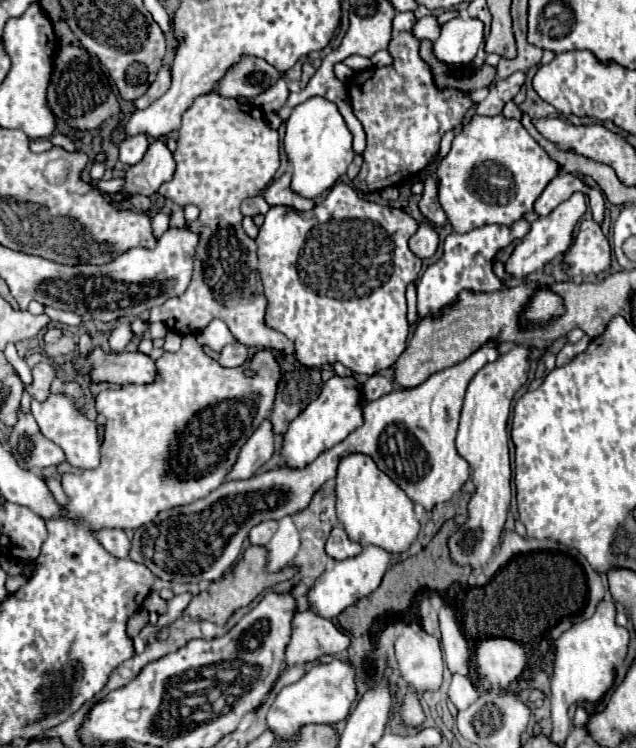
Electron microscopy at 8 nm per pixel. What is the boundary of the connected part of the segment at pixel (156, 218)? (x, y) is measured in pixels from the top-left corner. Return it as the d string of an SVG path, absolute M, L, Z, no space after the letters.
M156 212L152 216L152 232L154 232L156 238L160 238L168 230L168 220L170 220L170 216L166 216L162 212Z

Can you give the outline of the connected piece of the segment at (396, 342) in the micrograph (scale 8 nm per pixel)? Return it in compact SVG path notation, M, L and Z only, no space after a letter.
M338 182L330 194L308 212L272 206L258 230L258 272L268 298L266 326L288 336L296 346L296 358L310 366L342 362L352 374L372 376L390 368L406 348L406 286L418 278L422 260L408 248L408 238L418 222L402 208L368 202L358 192Z

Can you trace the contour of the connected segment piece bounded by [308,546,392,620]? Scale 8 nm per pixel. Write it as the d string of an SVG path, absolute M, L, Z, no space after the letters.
M366 546L358 556L342 560L342 562L336 562L334 568L324 570L316 578L314 586L308 590L308 606L310 606L310 610L316 612L318 616L334 620L342 610L346 610L348 606L352 606L354 602L358 602L360 598L368 596L370 592L374 592L380 586L382 576L386 574L390 562L392 562L392 554L388 554L386 550L376 548L376 546Z

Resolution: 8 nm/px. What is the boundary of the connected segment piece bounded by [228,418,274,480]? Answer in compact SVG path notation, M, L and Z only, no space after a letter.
M266 418L262 420L260 428L256 428L256 432L242 446L236 464L228 474L228 480L242 480L254 476L254 472L266 460L270 460L272 454L274 454L274 432L272 432L272 422Z

